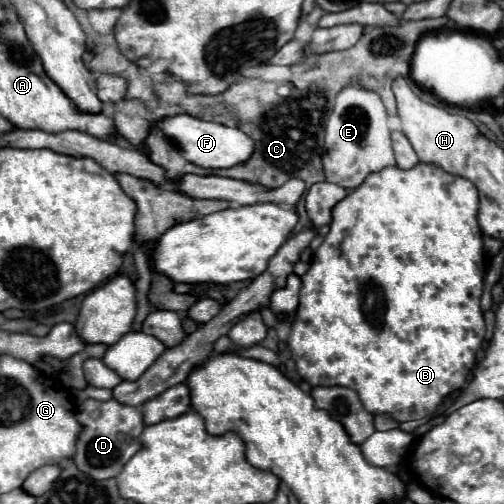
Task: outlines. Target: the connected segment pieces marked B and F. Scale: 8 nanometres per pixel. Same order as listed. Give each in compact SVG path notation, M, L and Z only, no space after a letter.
M418 163L416 167L404 171L400 167L386 167L378 173L366 177L366 181L348 193L342 201L338 201L332 209L332 223L330 231L324 237L322 245L314 253L314 269L310 269L300 277L300 303L296 315L292 319L292 331L288 337L288 347L296 361L296 369L304 381L312 387L316 385L342 385L342 387L356 387L356 393L372 415L388 413L398 423L424 419L436 413L442 405L444 397L458 391L468 377L466 363L474 363L476 353L484 341L484 317L480 309L480 295L482 295L482 281L484 281L484 251L482 251L482 231L478 227L478 191L476 187L458 175L452 175L432 163Z
M176 115L168 117L158 123L158 127L174 141L174 145L180 149L182 157L194 165L206 167L206 169L230 169L236 165L242 165L252 157L252 139L242 133L238 127L226 127L220 123L204 121L190 115Z

